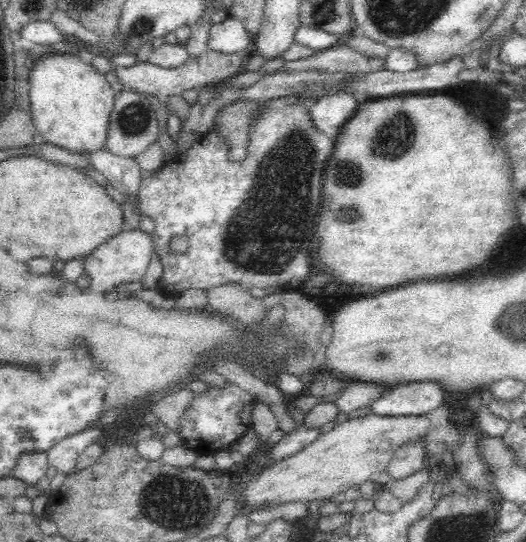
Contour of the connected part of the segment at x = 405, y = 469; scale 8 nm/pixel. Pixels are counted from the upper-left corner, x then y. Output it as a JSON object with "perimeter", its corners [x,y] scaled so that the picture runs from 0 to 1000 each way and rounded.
{"perimeter":[[[806,808],[787,817],[772,817],[764,821],[749,836],[745,849],[734,863],[736,882],[741,880],[734,893],[755,887],[783,873],[795,871],[810,863],[810,836],[806,836]]]}

